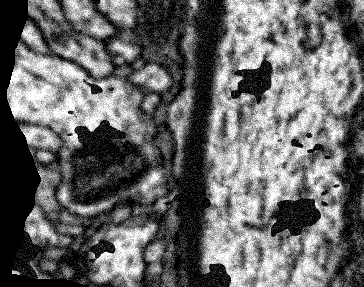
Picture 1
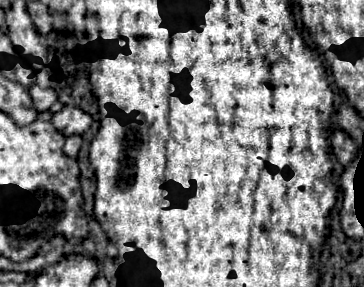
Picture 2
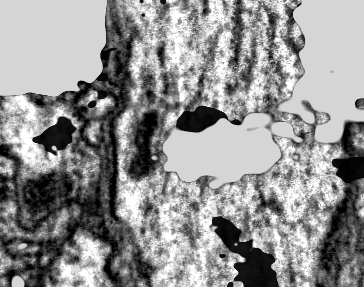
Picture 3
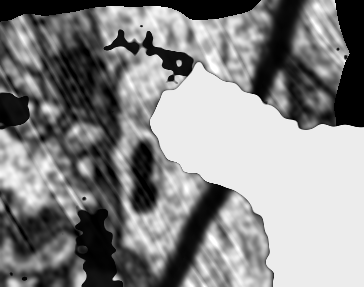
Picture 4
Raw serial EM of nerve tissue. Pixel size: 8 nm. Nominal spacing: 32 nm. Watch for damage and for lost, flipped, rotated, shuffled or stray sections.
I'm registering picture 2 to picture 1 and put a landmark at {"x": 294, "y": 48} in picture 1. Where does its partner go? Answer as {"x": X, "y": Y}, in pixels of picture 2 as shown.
{"x": 258, "y": 64}

